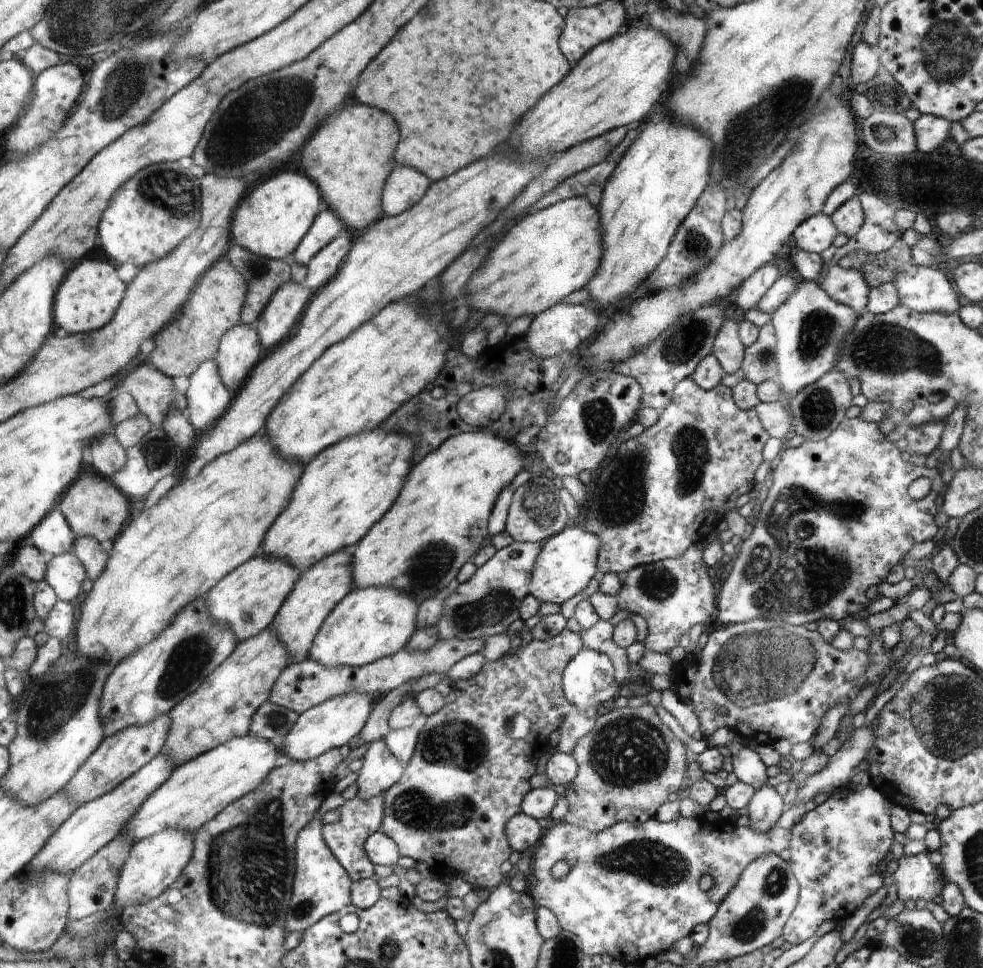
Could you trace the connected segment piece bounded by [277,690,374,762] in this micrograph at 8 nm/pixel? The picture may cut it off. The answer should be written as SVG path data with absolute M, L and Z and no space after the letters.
M358 690L328 699L322 704L308 709L306 713L299 714L291 732L281 738L277 745L290 760L298 762L314 760L322 754L326 754L330 749L347 749L350 742L360 734L368 722L373 705L371 694L364 694Z

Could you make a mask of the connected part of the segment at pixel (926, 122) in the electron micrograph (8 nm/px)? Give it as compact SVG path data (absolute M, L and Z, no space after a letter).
M921 114L913 122L914 134L918 140L920 152L934 152L942 142L950 140L950 128L952 123L947 118Z

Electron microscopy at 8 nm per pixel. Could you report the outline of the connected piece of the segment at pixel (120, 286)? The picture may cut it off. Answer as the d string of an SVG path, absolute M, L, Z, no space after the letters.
M84 258L77 264L76 268L74 265L71 266L70 272L59 290L59 296L56 297L56 322L58 322L58 326L66 328L72 334L96 332L96 330L108 326L116 318L116 314L124 302L124 296L126 296L126 284L118 276L118 270L114 268L114 264L110 264L110 262Z

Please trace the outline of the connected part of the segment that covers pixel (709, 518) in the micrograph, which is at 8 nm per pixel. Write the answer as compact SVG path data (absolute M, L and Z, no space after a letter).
M692 377L680 381L658 422L624 444L618 444L616 460L611 458L601 470L592 470L591 480L584 486L587 500L579 508L576 523L600 539L600 572L624 577L635 567L680 558L691 546L705 544L716 522L734 508L736 498L752 490L754 472L762 464L762 446L766 440L768 432L756 410L738 408L730 387L720 383L707 391Z

